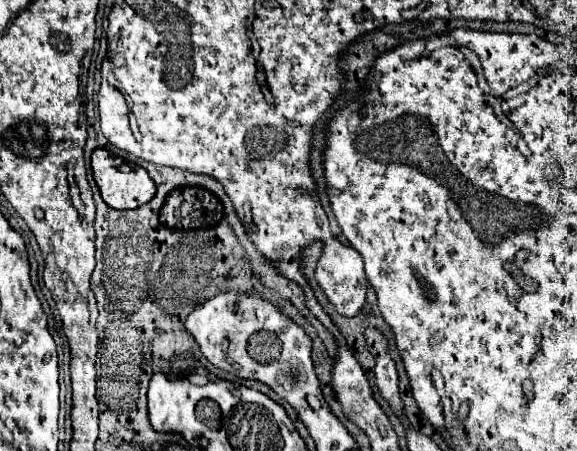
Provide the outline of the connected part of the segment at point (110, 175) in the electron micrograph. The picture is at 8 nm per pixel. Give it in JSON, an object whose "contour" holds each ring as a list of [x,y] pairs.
{"contour":[[[98,148],[98,150],[92,152],[92,170],[94,170],[94,180],[96,180],[98,188],[100,188],[100,196],[110,208],[134,210],[138,206],[150,202],[152,196],[156,194],[156,186],[154,186],[152,178],[148,176],[146,170],[122,160],[120,156],[110,154],[104,148]]]}

